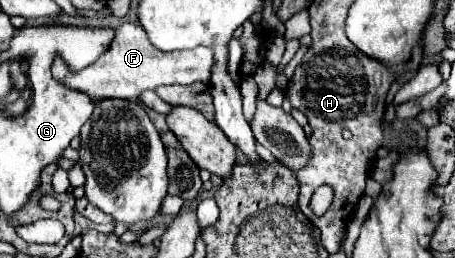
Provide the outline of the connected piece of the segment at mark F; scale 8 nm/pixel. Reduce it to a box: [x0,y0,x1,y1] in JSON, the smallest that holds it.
[53,23,213,101]

